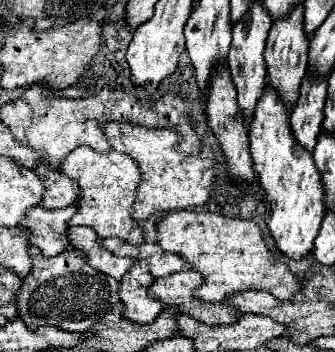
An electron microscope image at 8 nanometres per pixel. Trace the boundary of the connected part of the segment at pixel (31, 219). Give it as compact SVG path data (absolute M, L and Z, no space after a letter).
M34 206L26 210L22 220L18 222L20 228L30 232L30 246L38 246L46 258L64 252L64 230L68 230L68 218L76 212L76 206L68 206L64 210L44 210Z

